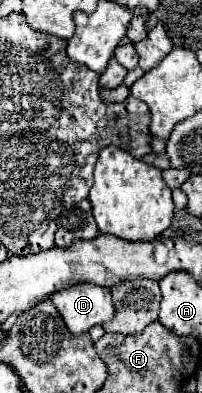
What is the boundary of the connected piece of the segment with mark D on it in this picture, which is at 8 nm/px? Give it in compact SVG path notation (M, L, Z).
M72 285L52 295L54 307L60 311L70 333L86 333L94 325L102 325L114 317L112 295L100 285Z

